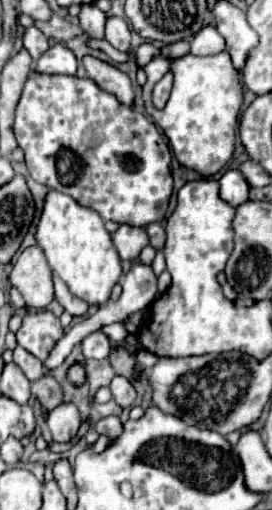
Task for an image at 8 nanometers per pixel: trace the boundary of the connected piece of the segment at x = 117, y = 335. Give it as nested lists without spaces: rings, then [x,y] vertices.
[[[110,323],[110,325],[104,325],[100,331],[102,331],[112,343],[116,343],[118,347],[122,347],[122,349],[128,351],[128,343],[126,343],[128,329],[124,327],[124,323]]]

